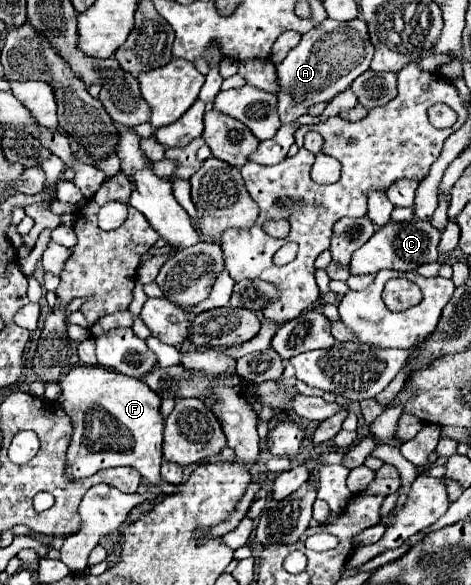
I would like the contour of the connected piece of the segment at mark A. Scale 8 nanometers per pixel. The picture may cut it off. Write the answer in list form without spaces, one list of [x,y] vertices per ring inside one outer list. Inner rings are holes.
[[[325,19],[303,35],[301,43],[289,51],[289,55],[277,63],[277,111],[281,123],[291,123],[305,115],[309,107],[325,101],[329,103],[335,95],[345,91],[361,73],[369,69],[373,57],[373,45],[369,41],[367,25],[363,19],[347,23]]]

